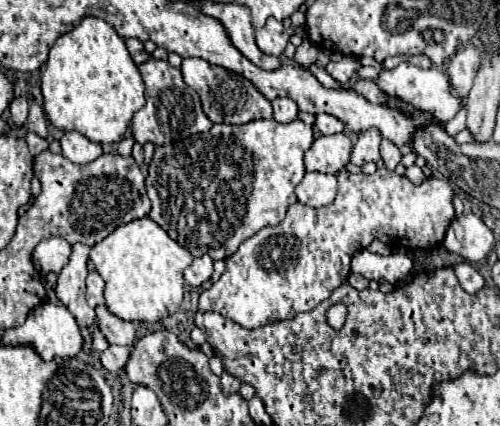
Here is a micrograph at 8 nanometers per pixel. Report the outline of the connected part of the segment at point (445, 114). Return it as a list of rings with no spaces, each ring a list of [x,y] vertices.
[[[402,62],[392,70],[382,70],[382,74],[376,78],[376,84],[390,96],[398,96],[404,102],[422,108],[422,110],[434,110],[434,114],[438,114],[438,118],[442,118],[442,122],[448,122],[450,116],[456,116],[456,112],[460,110],[460,98],[454,98],[450,94],[450,86],[446,82],[446,72],[432,66],[428,70],[422,70],[418,66],[412,66],[410,62]]]

